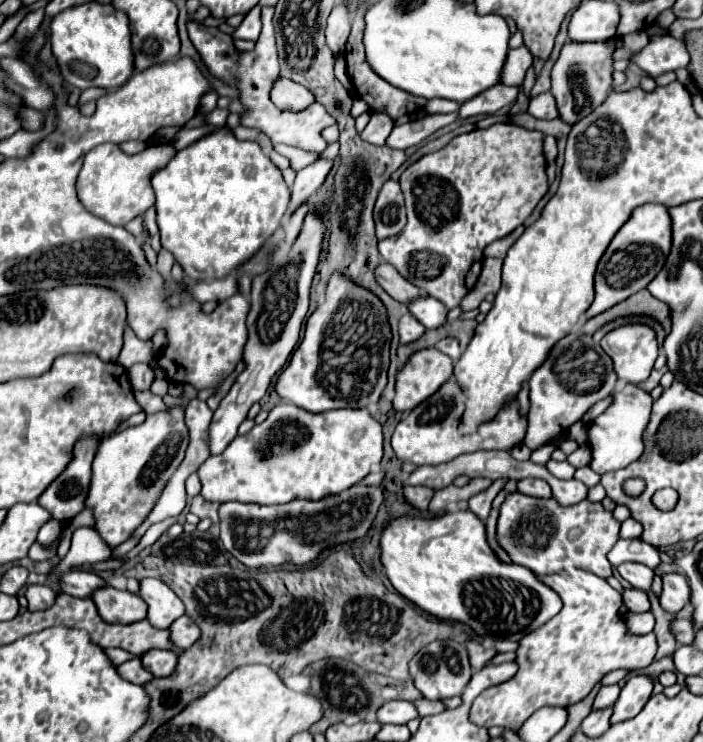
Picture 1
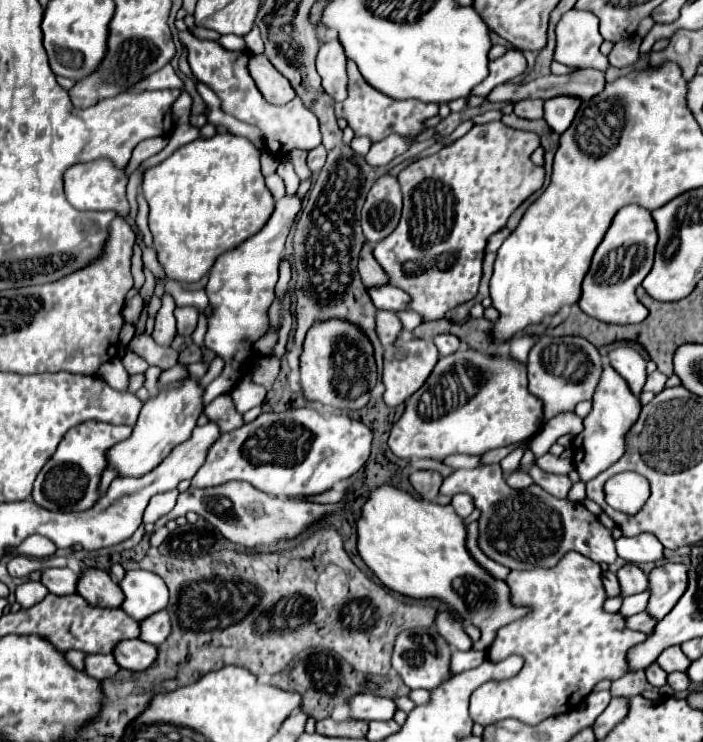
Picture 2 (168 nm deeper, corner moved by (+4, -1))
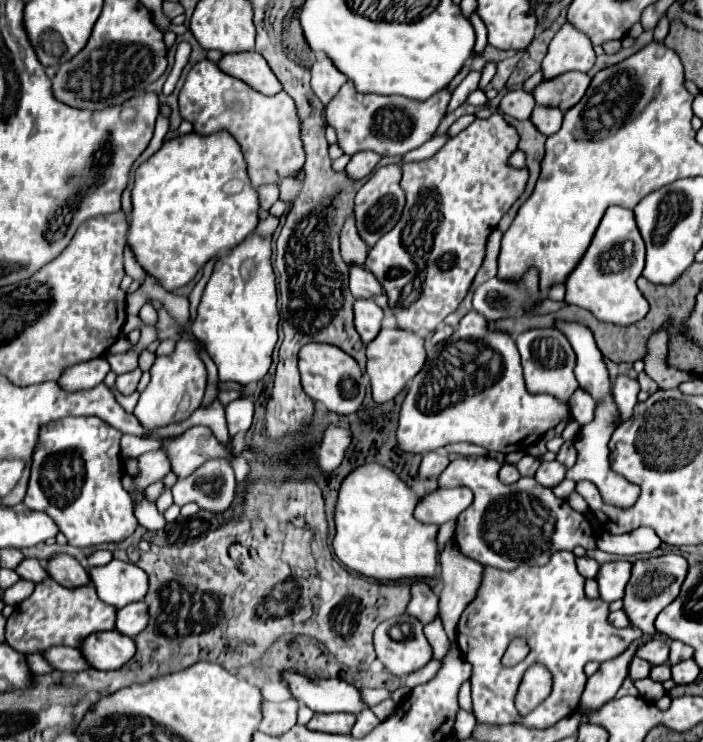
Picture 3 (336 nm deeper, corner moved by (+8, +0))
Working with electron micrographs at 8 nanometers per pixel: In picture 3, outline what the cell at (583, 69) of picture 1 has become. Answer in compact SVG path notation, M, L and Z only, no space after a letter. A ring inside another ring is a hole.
M537 105L531 113L531 123L537 127L537 131L541 131L543 135L553 135L559 131L563 121L563 113L559 109L547 109Z

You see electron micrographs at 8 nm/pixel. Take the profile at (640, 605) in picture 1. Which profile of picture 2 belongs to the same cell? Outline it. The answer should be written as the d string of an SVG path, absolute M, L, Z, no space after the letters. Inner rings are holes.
M605 572L605 574L603 574L603 584L605 584L607 596L611 596L611 598L621 596L621 586L619 586L619 580L617 580L617 576L615 576L615 574Z

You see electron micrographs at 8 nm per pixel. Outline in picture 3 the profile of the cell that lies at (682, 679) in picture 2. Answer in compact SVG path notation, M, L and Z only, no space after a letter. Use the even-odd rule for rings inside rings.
M663 663L663 665L653 665L653 667L651 667L649 679L663 683L663 681L667 681L669 677L671 677L671 667L669 667L667 663Z

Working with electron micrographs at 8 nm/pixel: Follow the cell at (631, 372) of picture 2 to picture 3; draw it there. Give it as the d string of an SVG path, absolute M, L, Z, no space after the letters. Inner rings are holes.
M617 377L611 393L619 411L619 423L623 423L633 415L633 407L637 403L637 393L639 393L639 383L629 377Z

